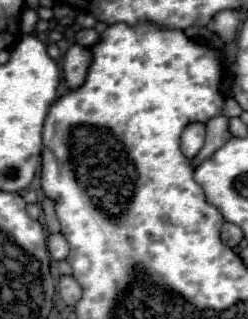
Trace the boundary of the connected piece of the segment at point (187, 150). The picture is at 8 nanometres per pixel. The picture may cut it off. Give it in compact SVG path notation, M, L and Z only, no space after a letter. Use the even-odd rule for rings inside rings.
M200 122L188 124L184 128L184 146L180 146L182 154L186 158L194 158L198 154L198 150L204 146L204 136L206 136L206 126L204 124L200 124Z

